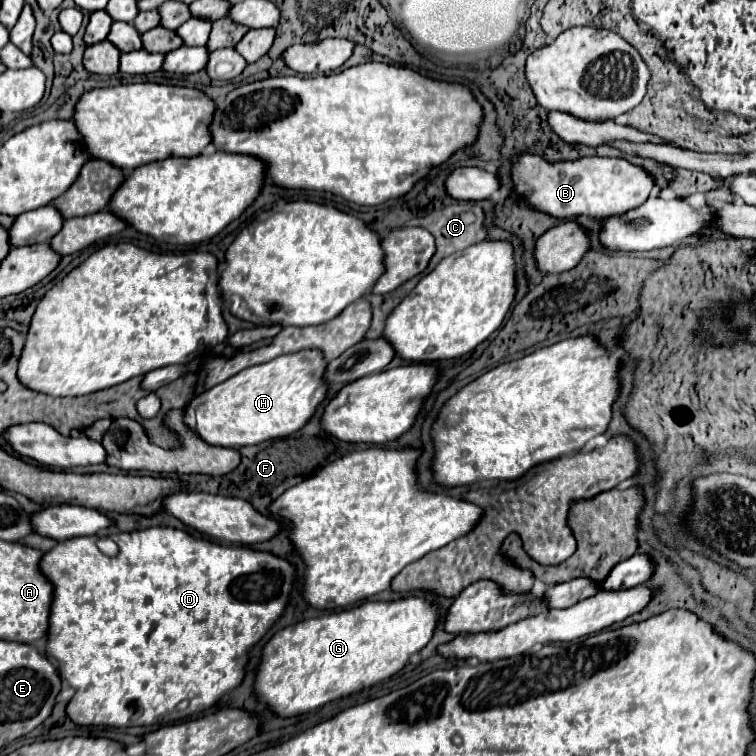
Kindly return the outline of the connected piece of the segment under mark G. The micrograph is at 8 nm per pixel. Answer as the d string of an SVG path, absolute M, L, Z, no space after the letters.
M404 597L396 601L368 601L340 613L322 615L316 619L300 621L296 627L286 627L274 633L262 651L262 663L258 667L256 691L258 699L272 707L280 717L302 715L322 707L334 699L352 695L366 687L372 687L392 675L396 675L410 661L414 653L428 645L440 619L440 605L426 601L424 597Z

